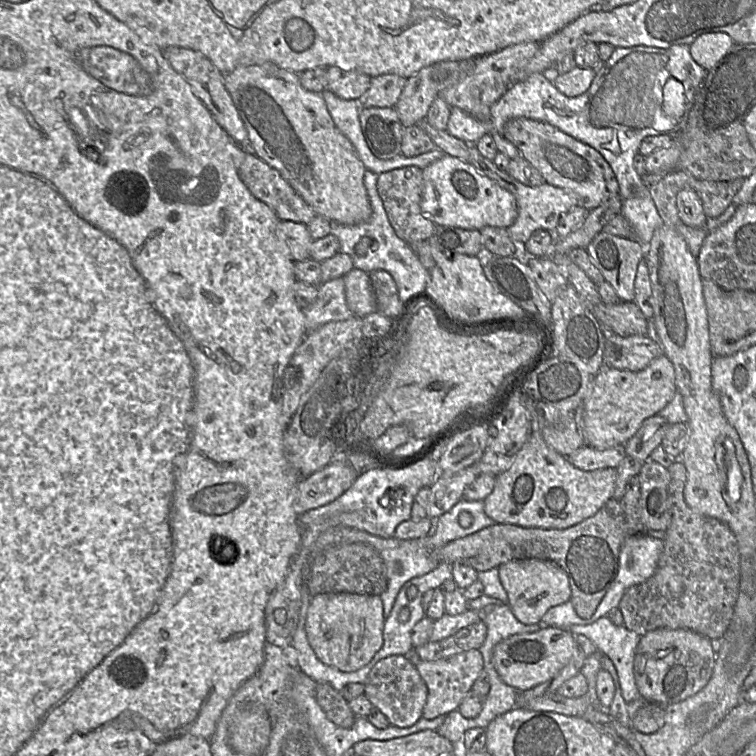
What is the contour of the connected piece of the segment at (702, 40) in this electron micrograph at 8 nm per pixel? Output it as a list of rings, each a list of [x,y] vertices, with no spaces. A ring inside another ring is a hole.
[[[724,32],[704,33],[690,44],[690,53],[694,61],[709,72],[734,43],[733,39]]]

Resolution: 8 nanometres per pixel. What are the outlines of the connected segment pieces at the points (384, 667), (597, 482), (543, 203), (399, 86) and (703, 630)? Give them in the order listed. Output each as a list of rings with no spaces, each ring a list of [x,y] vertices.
[[[391,655],[372,669],[365,683],[365,695],[389,720],[390,724],[408,728],[423,716],[428,697],[428,688],[415,666],[411,656]]]
[[[533,400],[528,401],[532,416],[532,432],[517,453],[511,467],[496,477],[493,491],[484,500],[485,513],[500,524],[514,524],[525,528],[569,528],[595,515],[608,500],[613,498],[617,470],[603,468],[583,471],[575,467],[567,457],[555,451],[544,441],[541,432],[544,426],[543,413],[536,408]]]
[[[470,145],[470,157],[468,162],[482,175],[496,182],[502,188],[511,192],[517,201],[518,216],[515,222],[507,228],[510,238],[519,247],[523,246],[535,230],[543,229],[551,234],[553,241],[559,237],[556,233],[556,226],[562,215],[569,210],[579,205],[578,198],[571,192],[555,187],[548,183],[540,186],[530,187],[522,184],[507,172],[501,171],[492,160],[483,157],[475,148],[475,145]]]
[[[384,74],[371,79],[366,93],[358,100],[363,108],[392,108],[397,104],[407,79],[395,75]]]
[[[674,459],[669,472],[668,500],[671,523],[666,530],[664,549],[655,573],[646,581],[629,587],[623,594],[619,609],[624,626],[643,636],[656,629],[688,629],[717,642],[726,631],[739,592],[738,542],[729,526],[713,517],[692,510],[684,498],[687,470],[683,462]]]

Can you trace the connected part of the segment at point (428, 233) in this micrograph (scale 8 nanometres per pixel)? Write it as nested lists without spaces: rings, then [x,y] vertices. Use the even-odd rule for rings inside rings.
[[[417,166],[393,169],[378,176],[377,188],[388,219],[397,236],[408,244],[428,240],[436,230],[436,225],[421,211],[423,186],[423,169]]]

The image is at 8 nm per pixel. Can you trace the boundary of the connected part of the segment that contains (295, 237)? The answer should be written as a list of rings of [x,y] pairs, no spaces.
[[[278,221],[276,236],[286,247],[294,262],[310,259],[310,246],[313,239],[305,224]]]

